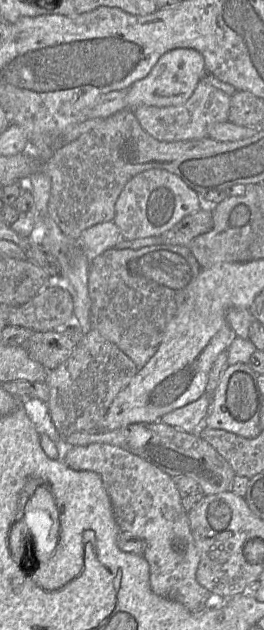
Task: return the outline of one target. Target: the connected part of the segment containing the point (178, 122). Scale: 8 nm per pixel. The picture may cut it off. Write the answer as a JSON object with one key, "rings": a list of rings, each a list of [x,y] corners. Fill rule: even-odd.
{"rings":[[[201,80],[191,97],[182,105],[169,107],[139,106],[133,113],[145,132],[164,142],[196,140],[208,137],[210,126],[228,121],[230,98],[223,91]]]}

